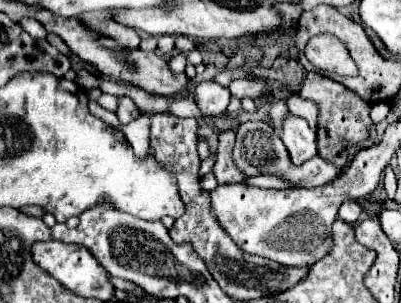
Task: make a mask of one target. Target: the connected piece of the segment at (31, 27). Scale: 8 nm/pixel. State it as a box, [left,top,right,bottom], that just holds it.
[20,18,46,38]

